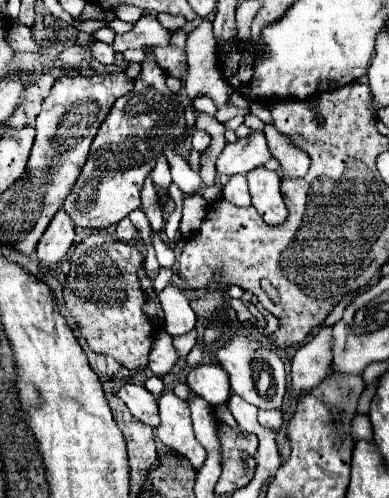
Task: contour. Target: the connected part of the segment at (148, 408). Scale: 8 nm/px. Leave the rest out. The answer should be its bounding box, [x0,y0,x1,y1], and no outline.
[115,383,159,427]

